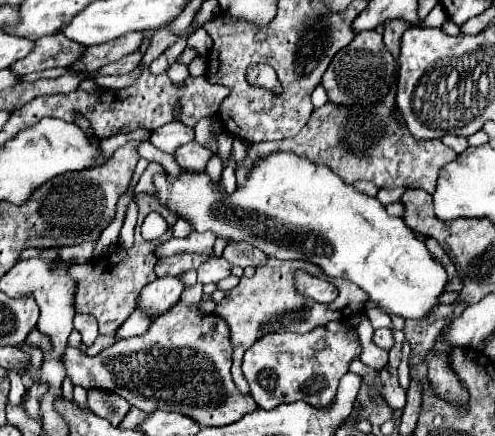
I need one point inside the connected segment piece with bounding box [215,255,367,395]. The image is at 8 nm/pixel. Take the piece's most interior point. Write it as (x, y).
(267, 302)

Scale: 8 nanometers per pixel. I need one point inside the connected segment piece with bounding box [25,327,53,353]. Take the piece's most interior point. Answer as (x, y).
(36, 338)

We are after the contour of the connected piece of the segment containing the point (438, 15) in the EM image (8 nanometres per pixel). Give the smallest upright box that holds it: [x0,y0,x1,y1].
[421,3,447,27]

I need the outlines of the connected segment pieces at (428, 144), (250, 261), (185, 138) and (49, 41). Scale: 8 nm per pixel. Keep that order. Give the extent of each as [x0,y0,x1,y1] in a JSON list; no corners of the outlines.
[[237,87,453,193],[223,241,265,267],[151,121,195,153],[11,33,87,75]]

